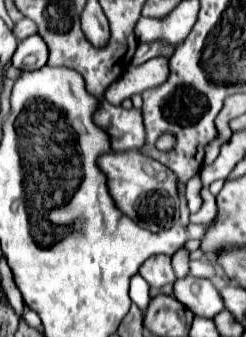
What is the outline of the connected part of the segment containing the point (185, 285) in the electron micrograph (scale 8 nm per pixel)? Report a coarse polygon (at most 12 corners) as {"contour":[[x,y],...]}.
{"contour":[[176,280],[174,296],[196,316],[214,318],[224,310],[210,280]]}

